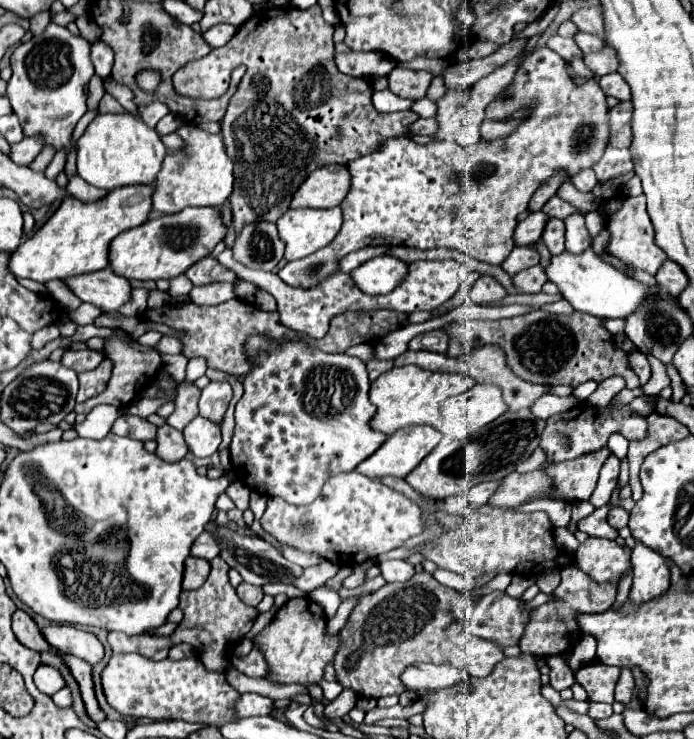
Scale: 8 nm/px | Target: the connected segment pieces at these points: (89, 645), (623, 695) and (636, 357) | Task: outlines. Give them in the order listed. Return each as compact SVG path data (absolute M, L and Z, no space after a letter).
M50 625L42 629L42 635L60 653L70 653L90 665L102 661L104 647L92 633L86 633L72 625Z
M624 669L618 679L618 685L616 685L616 701L624 703L626 707L632 701L632 675L628 675L628 671L624 671Z
M640 351L628 353L628 365L630 365L630 369L638 375L640 385L646 385L646 381L650 379L650 365L648 365L646 355L640 353Z

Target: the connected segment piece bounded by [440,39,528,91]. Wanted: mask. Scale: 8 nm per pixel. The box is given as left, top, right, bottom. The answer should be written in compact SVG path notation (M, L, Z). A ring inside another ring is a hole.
M518 39L518 41L510 41L506 45L502 45L496 53L482 57L482 59L470 59L466 63L456 63L450 65L448 69L444 69L444 73L440 75L444 79L444 87L446 89L468 89L472 87L478 79L486 77L488 73L492 73L496 67L502 67L508 59L514 59L516 55L520 55L526 47L528 39Z

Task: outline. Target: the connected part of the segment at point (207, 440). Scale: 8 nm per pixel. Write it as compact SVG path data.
M194 417L186 429L182 431L188 451L194 457L210 457L212 453L218 451L220 445L220 427L216 423L208 423L208 419L198 419Z

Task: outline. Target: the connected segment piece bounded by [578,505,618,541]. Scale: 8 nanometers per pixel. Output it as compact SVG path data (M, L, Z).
M604 505L600 509L594 509L588 517L584 517L584 519L578 521L578 529L584 531L584 533L588 533L590 537L604 537L604 539L614 541L618 537L618 531L608 525L608 521L606 521L608 511L610 511L608 505Z

